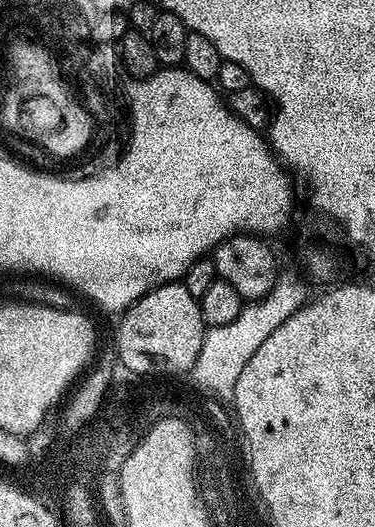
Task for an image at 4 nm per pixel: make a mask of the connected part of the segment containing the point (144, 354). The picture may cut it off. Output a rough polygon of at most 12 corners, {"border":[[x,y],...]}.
{"border":[[184,282],[148,291],[115,327],[143,375],[192,372],[207,328]]}

